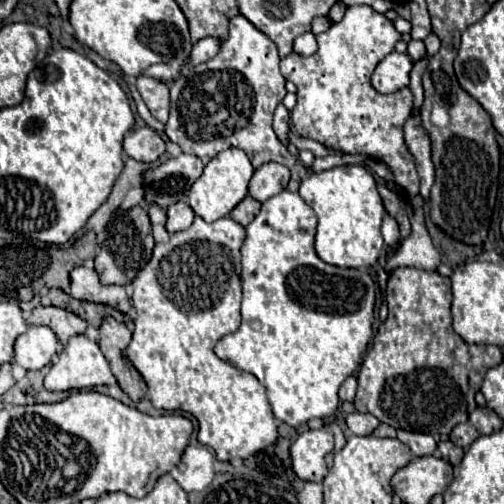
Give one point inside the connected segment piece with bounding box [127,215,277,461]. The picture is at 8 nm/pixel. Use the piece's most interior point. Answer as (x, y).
(187, 297)

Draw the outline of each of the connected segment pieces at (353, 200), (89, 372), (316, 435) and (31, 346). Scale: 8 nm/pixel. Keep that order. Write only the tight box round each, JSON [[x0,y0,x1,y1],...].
[[299,165,385,267],[45,335,115,391],[291,423,345,483],[13,327,57,369]]

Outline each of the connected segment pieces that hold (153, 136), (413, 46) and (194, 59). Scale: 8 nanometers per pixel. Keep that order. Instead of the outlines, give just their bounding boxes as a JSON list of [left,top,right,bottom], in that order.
[[123,127,165,163],[407,41,427,61],[189,37,221,65]]

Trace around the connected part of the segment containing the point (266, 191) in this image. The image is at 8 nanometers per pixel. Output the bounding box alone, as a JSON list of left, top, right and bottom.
[249,163,289,203]

